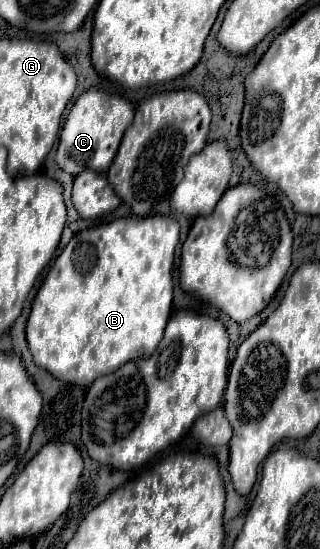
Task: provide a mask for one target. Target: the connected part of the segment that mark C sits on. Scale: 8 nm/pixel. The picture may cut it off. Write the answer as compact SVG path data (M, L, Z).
M89 89L71 107L57 147L57 165L71 173L73 177L85 169L93 169L99 173L107 173L109 165L113 163L119 143L129 129L133 119L133 107L125 97L103 93L97 89Z

